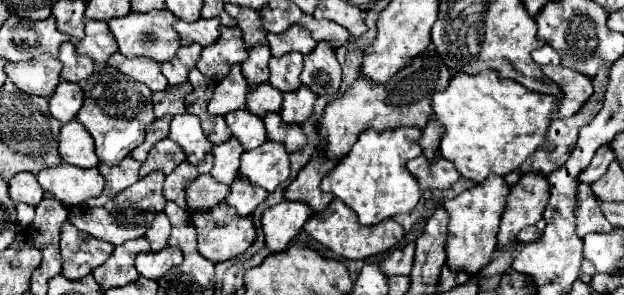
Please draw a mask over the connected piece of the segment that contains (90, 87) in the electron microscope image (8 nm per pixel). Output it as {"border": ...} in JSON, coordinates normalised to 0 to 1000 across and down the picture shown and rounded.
{"border":[[[157,231],[135,285],[135,359],[125,373],[125,414],[144,447],[154,481],[154,522],[160,549],[186,563],[231,475],[234,414],[247,407],[244,312],[234,285],[208,271],[186,231]]]}

